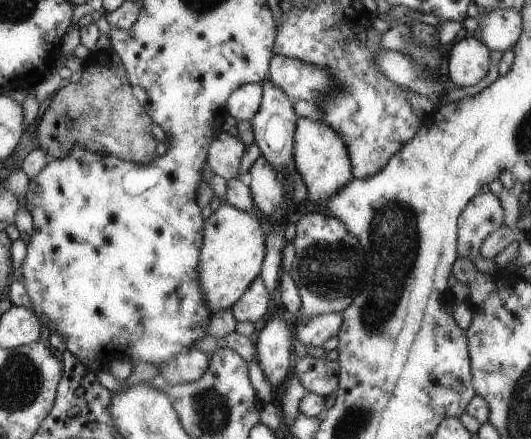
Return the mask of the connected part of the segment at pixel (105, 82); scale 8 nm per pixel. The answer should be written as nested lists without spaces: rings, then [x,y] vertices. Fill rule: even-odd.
[[[106,44],[102,45],[84,60],[81,74],[78,82],[65,82],[51,95],[37,130],[40,148],[50,160],[67,156],[74,144],[80,144],[86,150],[94,150],[94,153],[116,154],[122,160],[150,164],[157,156],[154,150],[157,142],[152,138],[154,122],[146,113],[145,106],[134,96],[118,54]],[[74,136],[84,136],[86,140],[78,140]]]

